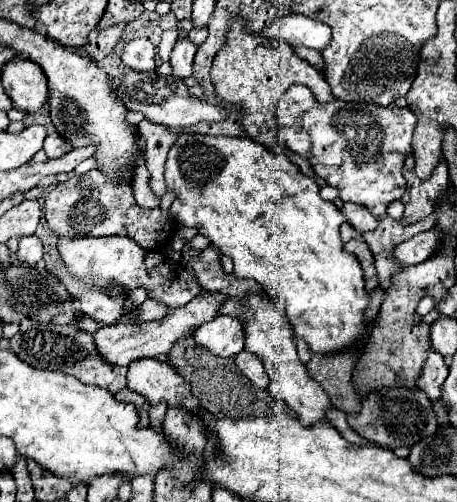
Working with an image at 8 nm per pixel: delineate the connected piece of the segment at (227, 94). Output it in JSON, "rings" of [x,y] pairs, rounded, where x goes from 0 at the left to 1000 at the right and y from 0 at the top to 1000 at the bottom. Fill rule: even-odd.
{"rings":[[[514,40],[501,52],[501,80],[466,120],[462,163],[479,199],[523,211],[527,247],[540,271],[589,299],[608,287],[602,215],[632,171],[672,171],[685,183],[689,199],[698,199],[698,207],[716,207],[729,195],[707,147],[667,120],[659,120],[632,88],[549,68],[527,40]]]}

